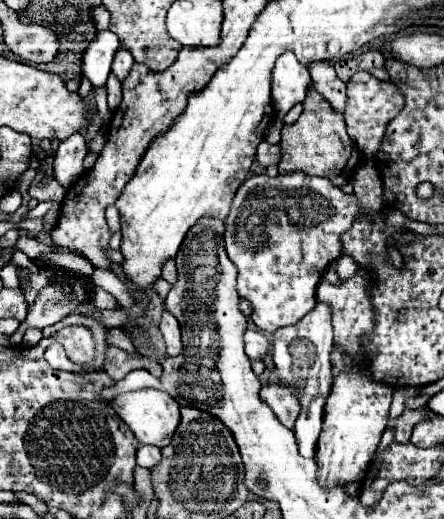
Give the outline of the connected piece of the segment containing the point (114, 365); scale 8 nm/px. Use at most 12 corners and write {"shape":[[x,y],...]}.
{"shape":[[108,346],[104,370],[112,380],[134,368],[160,376],[160,364],[146,356]]}

